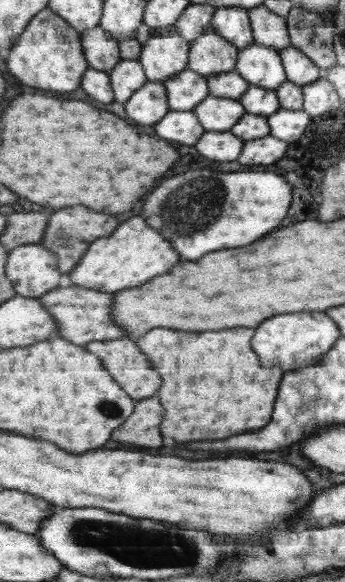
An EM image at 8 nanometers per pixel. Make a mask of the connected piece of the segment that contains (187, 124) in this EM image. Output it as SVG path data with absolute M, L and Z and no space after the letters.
M173 111L163 119L163 123L155 125L159 137L181 141L185 145L195 145L205 128L193 111Z

